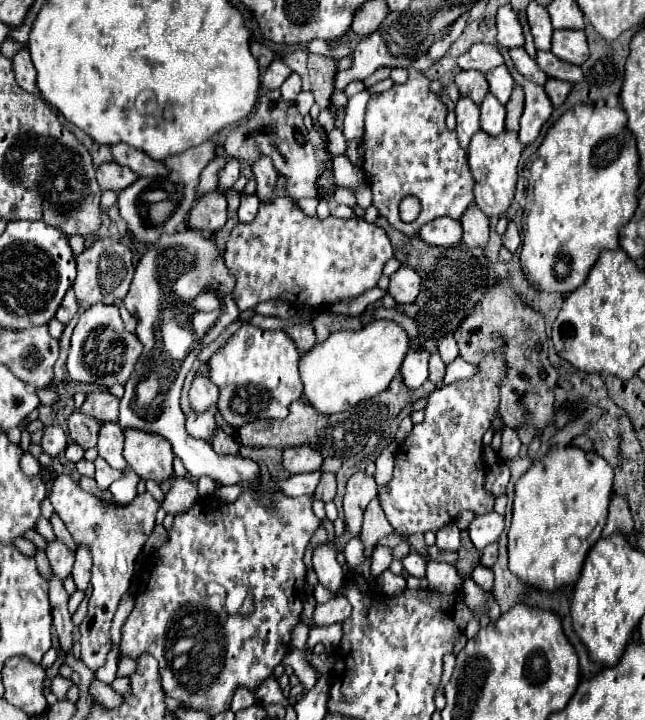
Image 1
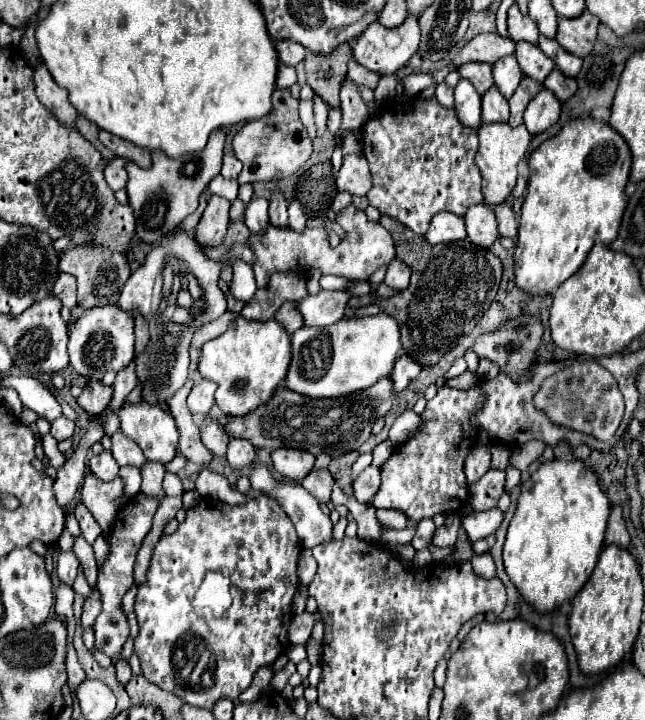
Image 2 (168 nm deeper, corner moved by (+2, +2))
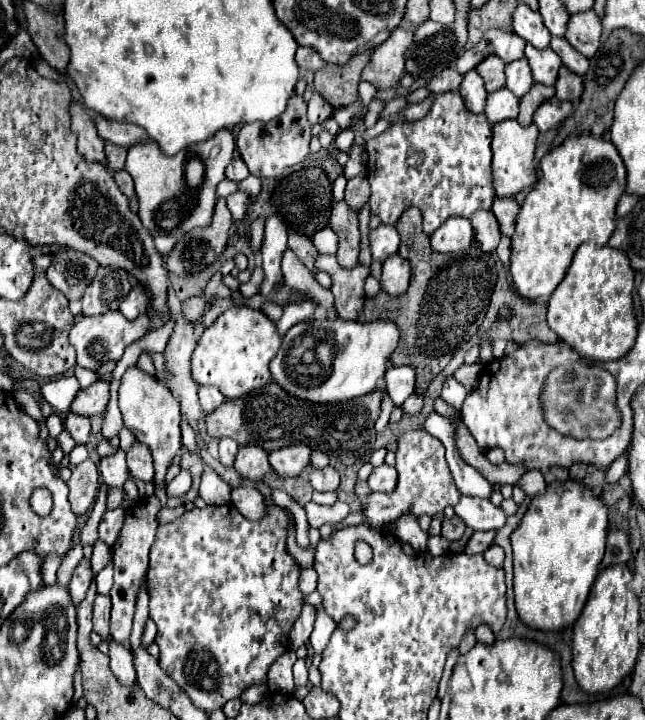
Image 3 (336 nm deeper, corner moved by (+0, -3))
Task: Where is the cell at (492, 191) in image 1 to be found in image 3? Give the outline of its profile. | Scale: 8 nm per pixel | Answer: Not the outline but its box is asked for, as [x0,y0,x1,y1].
[493,121,537,197]

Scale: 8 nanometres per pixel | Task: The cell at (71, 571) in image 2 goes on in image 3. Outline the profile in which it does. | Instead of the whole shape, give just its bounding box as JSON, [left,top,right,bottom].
[69,559,93,603]

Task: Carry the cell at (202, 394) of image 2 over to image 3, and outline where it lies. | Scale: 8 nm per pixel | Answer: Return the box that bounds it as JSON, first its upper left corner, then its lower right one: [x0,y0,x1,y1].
[199,387,225,413]

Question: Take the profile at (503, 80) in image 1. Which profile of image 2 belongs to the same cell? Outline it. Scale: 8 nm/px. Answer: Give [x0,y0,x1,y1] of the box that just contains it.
[493,54,523,98]

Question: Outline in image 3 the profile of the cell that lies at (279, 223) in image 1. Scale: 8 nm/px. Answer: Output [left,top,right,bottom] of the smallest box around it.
[369,225,399,263]

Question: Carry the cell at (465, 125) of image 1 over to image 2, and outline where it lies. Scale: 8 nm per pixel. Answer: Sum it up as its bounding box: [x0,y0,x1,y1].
[455,78,481,128]

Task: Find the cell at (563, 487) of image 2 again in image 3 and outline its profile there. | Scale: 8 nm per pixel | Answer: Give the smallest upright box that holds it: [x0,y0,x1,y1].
[511,479,609,631]

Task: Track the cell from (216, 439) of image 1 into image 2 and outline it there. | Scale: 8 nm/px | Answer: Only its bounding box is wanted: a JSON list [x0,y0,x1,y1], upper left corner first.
[227,438,257,470]

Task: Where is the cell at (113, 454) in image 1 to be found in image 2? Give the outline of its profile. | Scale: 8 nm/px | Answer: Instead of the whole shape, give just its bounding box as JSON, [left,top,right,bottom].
[111,430,147,468]

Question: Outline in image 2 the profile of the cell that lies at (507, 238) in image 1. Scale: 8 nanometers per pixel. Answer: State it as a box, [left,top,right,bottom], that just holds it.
[493,202,519,240]

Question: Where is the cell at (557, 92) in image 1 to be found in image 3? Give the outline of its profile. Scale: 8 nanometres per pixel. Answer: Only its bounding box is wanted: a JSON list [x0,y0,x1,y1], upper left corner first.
[555,67,583,105]

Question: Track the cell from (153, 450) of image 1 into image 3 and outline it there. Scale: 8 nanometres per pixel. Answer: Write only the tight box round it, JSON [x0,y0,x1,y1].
[119,367,181,485]

